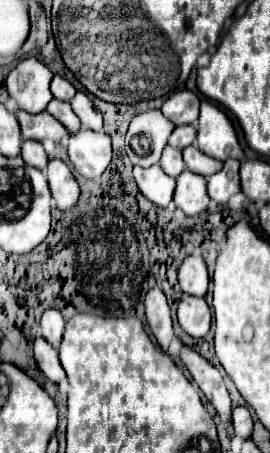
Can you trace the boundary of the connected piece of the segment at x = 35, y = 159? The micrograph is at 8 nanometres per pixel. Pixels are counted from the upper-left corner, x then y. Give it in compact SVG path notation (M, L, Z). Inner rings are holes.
M24 140L22 142L22 160L38 170L44 170L48 166L48 156L42 148L40 142L34 142L34 140Z

